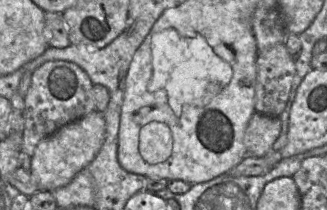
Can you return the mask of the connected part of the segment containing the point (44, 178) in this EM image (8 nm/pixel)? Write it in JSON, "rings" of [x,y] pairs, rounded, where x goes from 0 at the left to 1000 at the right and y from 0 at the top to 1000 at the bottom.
{"rings":[[[291,524],[131,662],[107,705],[89,805],[116,900],[165,910],[214,871],[294,748],[321,662],[321,638],[324,586],[315,538]]]}

